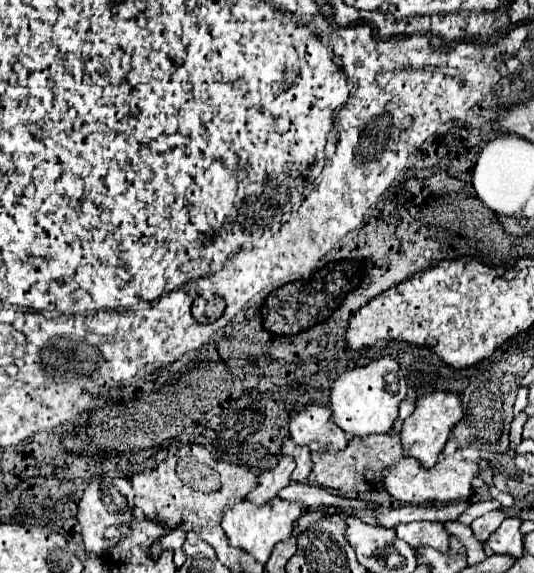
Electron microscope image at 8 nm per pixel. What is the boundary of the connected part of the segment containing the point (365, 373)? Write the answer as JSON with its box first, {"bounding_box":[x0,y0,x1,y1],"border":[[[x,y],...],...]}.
{"bounding_box":[329,355,407,435],"border":[[[389,355],[379,357],[369,365],[355,367],[337,375],[329,391],[329,405],[333,411],[331,419],[351,435],[387,433],[397,419],[397,407],[403,401],[405,393],[407,393],[407,379],[403,377],[399,363]]]}

